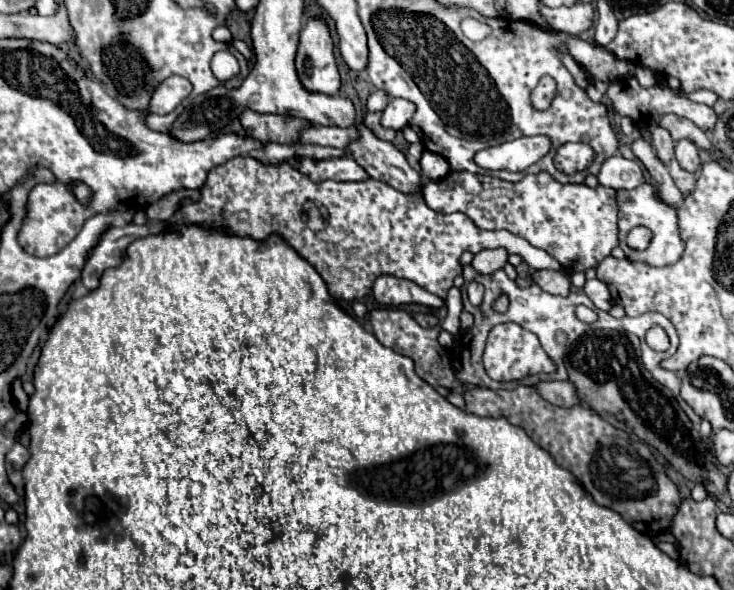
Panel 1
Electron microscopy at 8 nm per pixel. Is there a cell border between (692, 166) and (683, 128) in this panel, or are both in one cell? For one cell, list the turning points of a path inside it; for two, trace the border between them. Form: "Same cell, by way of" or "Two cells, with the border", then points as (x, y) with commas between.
Two cells, with the border (674, 142), (677, 142), (677, 140), (682, 140), (683, 138), (688, 138), (698, 146), (698, 149), (702, 151)

